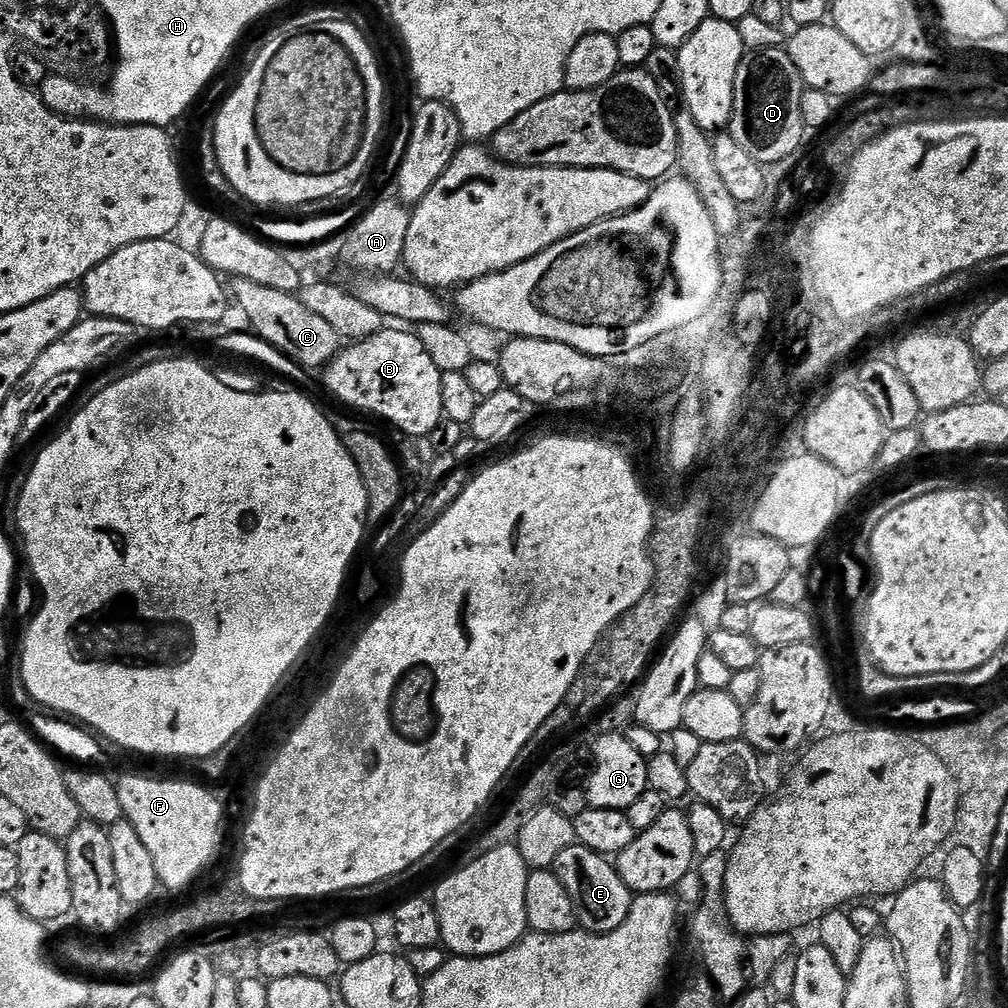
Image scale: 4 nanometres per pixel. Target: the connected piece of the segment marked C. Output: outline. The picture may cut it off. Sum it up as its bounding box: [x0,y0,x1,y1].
[230,278,342,369]

